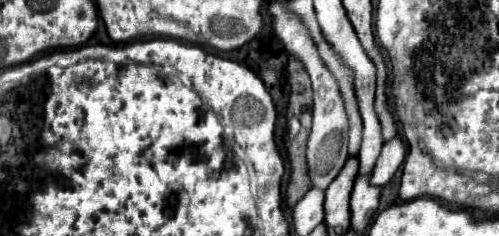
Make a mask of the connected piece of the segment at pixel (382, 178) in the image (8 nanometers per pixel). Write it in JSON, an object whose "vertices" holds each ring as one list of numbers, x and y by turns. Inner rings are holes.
{"vertices":[[395,137,395,139,387,141,383,145,383,149,381,149,381,155,379,155,377,163,375,163,375,169,371,173,369,183,375,185,375,187,387,185,391,181,391,177,395,175,395,171,399,169,399,165,403,163,403,159,405,159,405,147,403,147,401,139]]}

